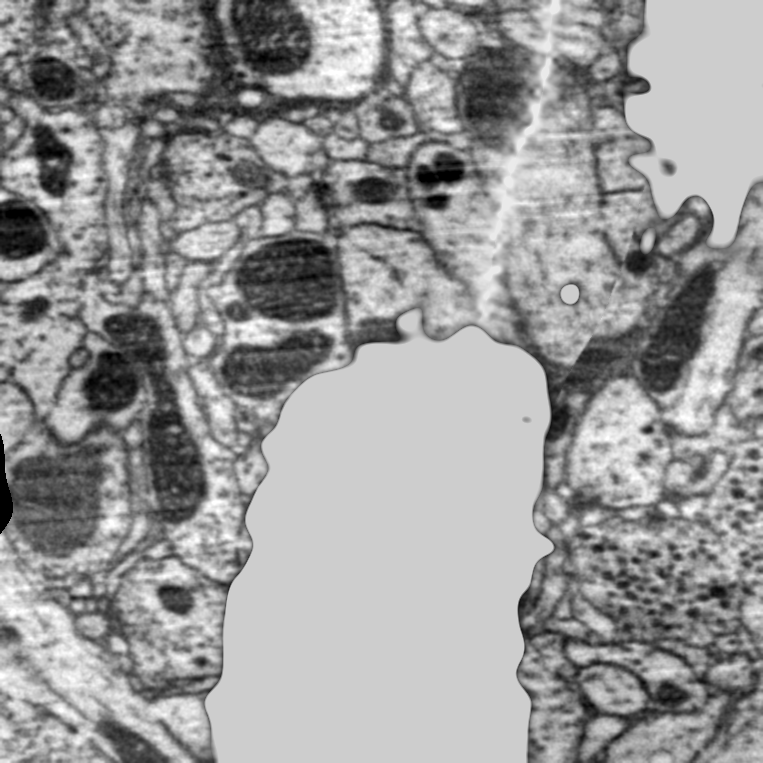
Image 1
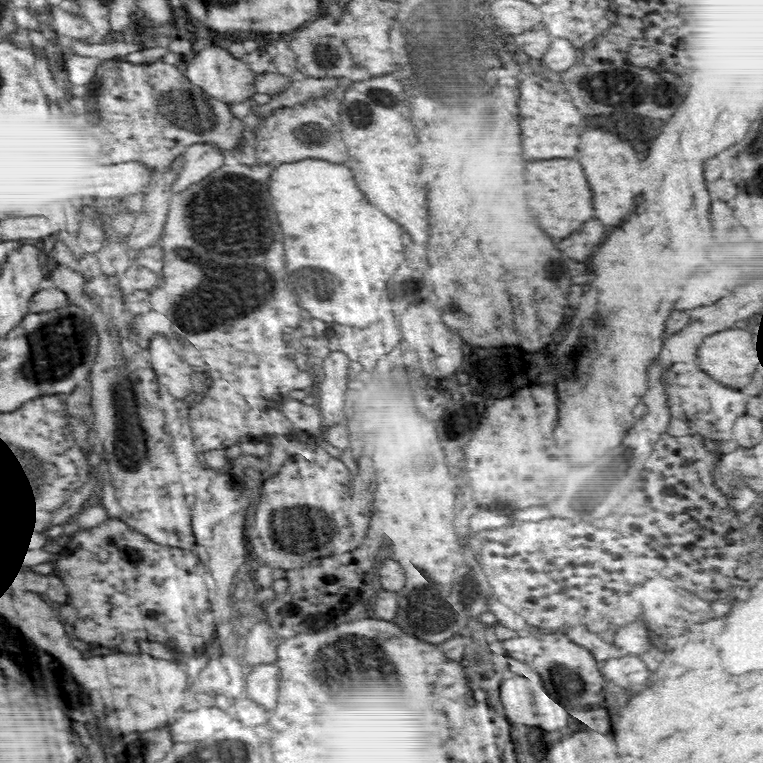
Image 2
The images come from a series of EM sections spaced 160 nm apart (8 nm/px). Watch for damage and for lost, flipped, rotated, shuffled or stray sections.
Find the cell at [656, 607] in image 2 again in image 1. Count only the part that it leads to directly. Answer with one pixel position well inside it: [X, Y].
[759, 616]

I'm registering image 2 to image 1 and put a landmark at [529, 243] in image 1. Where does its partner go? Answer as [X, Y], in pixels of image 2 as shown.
[471, 214]

